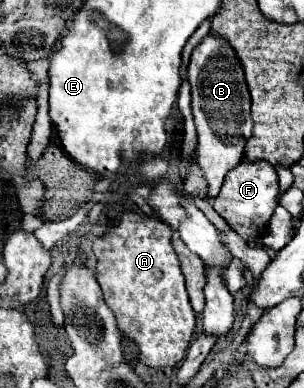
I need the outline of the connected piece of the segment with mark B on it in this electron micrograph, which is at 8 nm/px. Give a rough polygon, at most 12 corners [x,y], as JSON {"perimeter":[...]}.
{"perimeter":[[208,35],[188,81],[196,165],[216,197],[252,137],[236,53]]}

